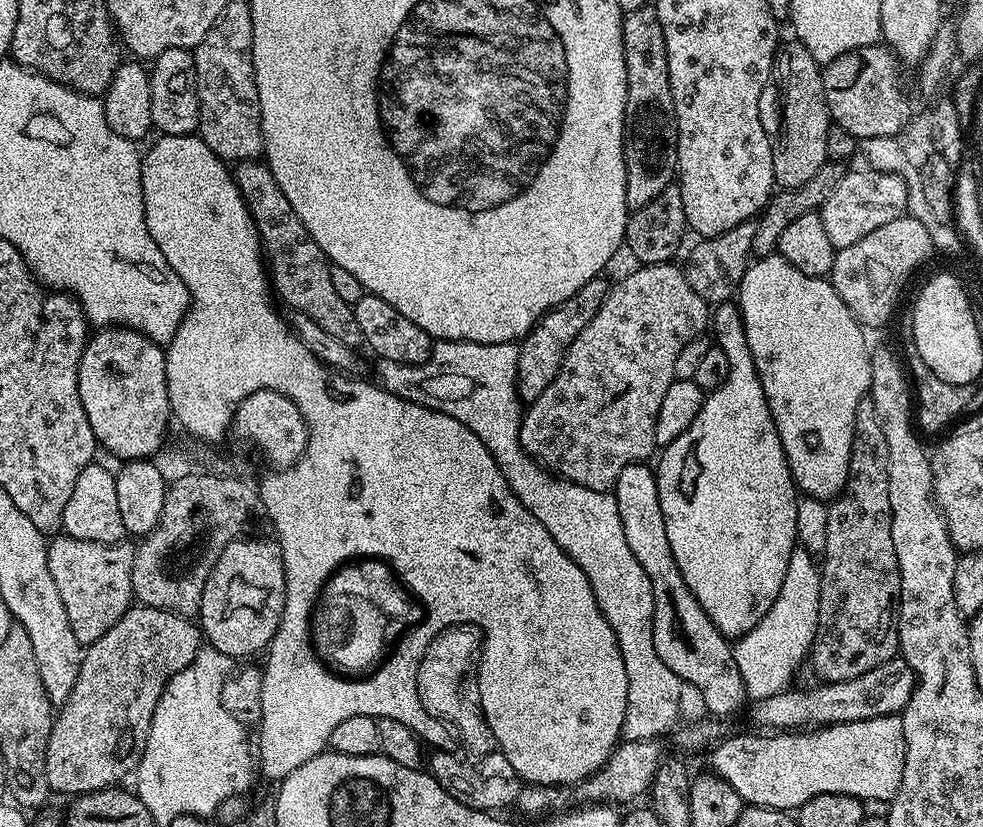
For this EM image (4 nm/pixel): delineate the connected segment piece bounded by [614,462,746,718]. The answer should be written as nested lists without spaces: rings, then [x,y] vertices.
[[[644,462],[626,466],[622,474],[618,474],[614,495],[618,502],[618,518],[622,518],[622,530],[626,534],[626,546],[630,546],[642,570],[646,570],[646,578],[650,578],[650,590],[654,594],[654,650],[658,650],[658,658],[662,658],[662,662],[666,662],[666,666],[670,666],[670,670],[678,674],[681,682],[696,687],[701,702],[712,711],[709,713],[713,717],[729,718],[746,704],[742,674],[738,674],[738,662],[732,653],[733,645],[729,637],[723,636],[718,626],[710,622],[706,610],[698,606],[698,598],[690,594],[690,586],[686,586],[686,578],[682,578],[682,570],[678,570],[678,562],[674,562],[670,541],[666,539],[666,522],[662,518],[662,508],[658,502],[655,471]]]

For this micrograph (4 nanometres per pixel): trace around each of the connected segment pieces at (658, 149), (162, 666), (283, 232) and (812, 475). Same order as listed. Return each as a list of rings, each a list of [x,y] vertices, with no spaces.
[[[644,3],[642,10],[634,10],[624,16],[622,26],[622,42],[624,43],[624,61],[626,62],[626,106],[624,107],[624,165],[626,166],[626,202],[629,209],[635,210],[654,202],[668,184],[673,183],[677,175],[676,167],[676,115],[674,114],[674,98],[670,94],[670,70],[666,58],[666,38],[662,34],[662,22],[658,22],[658,14],[651,3]]]
[[[143,606],[129,608],[127,612],[122,614],[122,618],[118,618],[118,622],[114,622],[114,626],[110,626],[110,630],[106,630],[106,634],[102,634],[102,638],[98,638],[98,642],[87,645],[80,658],[78,682],[74,682],[74,690],[70,690],[70,698],[66,698],[66,702],[59,705],[52,722],[50,742],[46,746],[46,782],[49,789],[53,793],[65,792],[68,796],[80,796],[83,792],[89,792],[89,794],[103,792],[124,782],[120,780],[126,779],[127,776],[129,779],[139,768],[142,754],[149,751],[152,719],[154,718],[154,710],[162,698],[162,690],[168,685],[174,674],[178,674],[183,668],[196,661],[196,655],[201,646],[202,633],[189,617],[179,616],[177,612],[167,612],[161,608],[145,608]]]
[[[260,160],[239,161],[235,165],[234,175],[238,190],[256,222],[256,232],[260,235],[260,246],[266,257],[266,271],[275,295],[281,301],[284,299],[292,312],[301,312],[306,314],[306,318],[318,322],[326,334],[334,334],[334,338],[359,349],[364,344],[364,335],[356,321],[353,305],[340,297],[332,281],[333,265],[306,230],[302,218],[294,214],[290,198],[282,194],[282,186],[278,186],[267,163]]]
[[[779,254],[762,256],[749,263],[740,283],[738,307],[792,480],[803,495],[831,502],[848,481],[854,414],[858,402],[869,395],[872,387],[870,345],[864,341],[865,329],[853,318],[846,302],[838,298],[832,283],[794,270]]]

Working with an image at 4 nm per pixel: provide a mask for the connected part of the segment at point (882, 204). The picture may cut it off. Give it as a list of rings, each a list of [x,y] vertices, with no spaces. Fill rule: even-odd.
[[[871,170],[864,172],[845,171],[842,182],[826,198],[826,202],[818,211],[822,218],[822,226],[826,226],[826,234],[835,248],[859,244],[866,234],[876,232],[878,226],[886,226],[886,222],[894,222],[894,218],[907,213],[907,182],[894,173],[880,173]]]

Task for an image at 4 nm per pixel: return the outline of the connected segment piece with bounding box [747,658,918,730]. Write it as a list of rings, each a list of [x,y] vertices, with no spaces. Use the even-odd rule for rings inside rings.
[[[902,658],[882,662],[858,678],[824,682],[821,688],[808,688],[805,692],[785,690],[770,698],[755,701],[747,709],[748,716],[760,730],[804,730],[809,726],[849,724],[879,716],[899,716],[916,689],[917,674]]]

